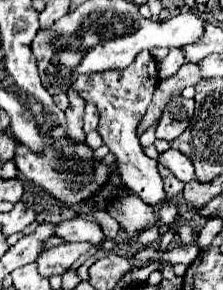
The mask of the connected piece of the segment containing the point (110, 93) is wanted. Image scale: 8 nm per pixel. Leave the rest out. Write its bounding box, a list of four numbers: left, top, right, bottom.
[74,50,166,206]

